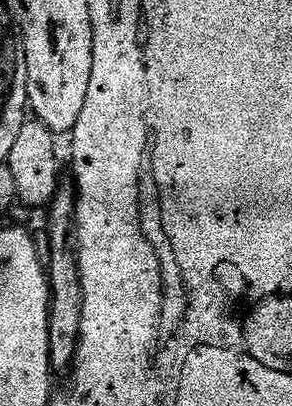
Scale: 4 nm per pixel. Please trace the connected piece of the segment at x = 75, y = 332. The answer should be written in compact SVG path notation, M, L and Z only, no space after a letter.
M59 183L51 198L46 216L46 240L50 243L50 260L45 265L46 278L50 281L50 317L48 318L48 350L50 367L55 373L69 373L74 367L82 321L82 287L78 265L78 245L74 231L74 201L76 189L73 183Z

